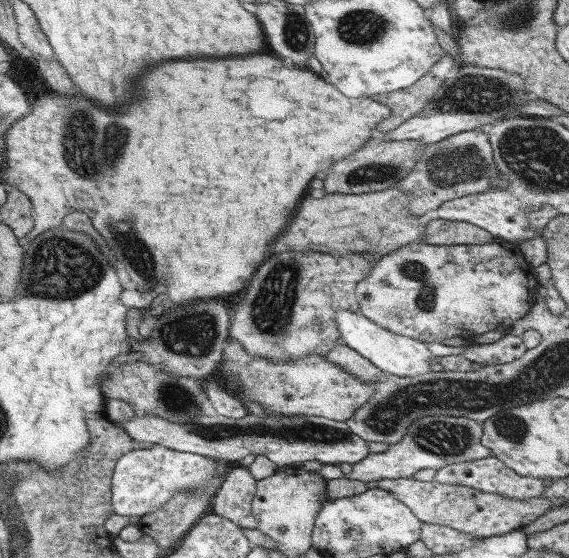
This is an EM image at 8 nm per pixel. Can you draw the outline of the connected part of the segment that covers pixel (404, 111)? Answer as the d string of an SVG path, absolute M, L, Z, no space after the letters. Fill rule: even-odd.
M444 56L444 60L436 60L414 84L410 84L402 90L396 90L396 92L382 92L382 94L372 96L370 100L380 102L390 110L390 116L380 120L374 126L378 130L378 134L386 134L386 132L394 130L396 126L400 126L404 120L420 114L424 104L430 102L434 92L444 84L444 80L448 78L452 68L456 68L454 58Z

